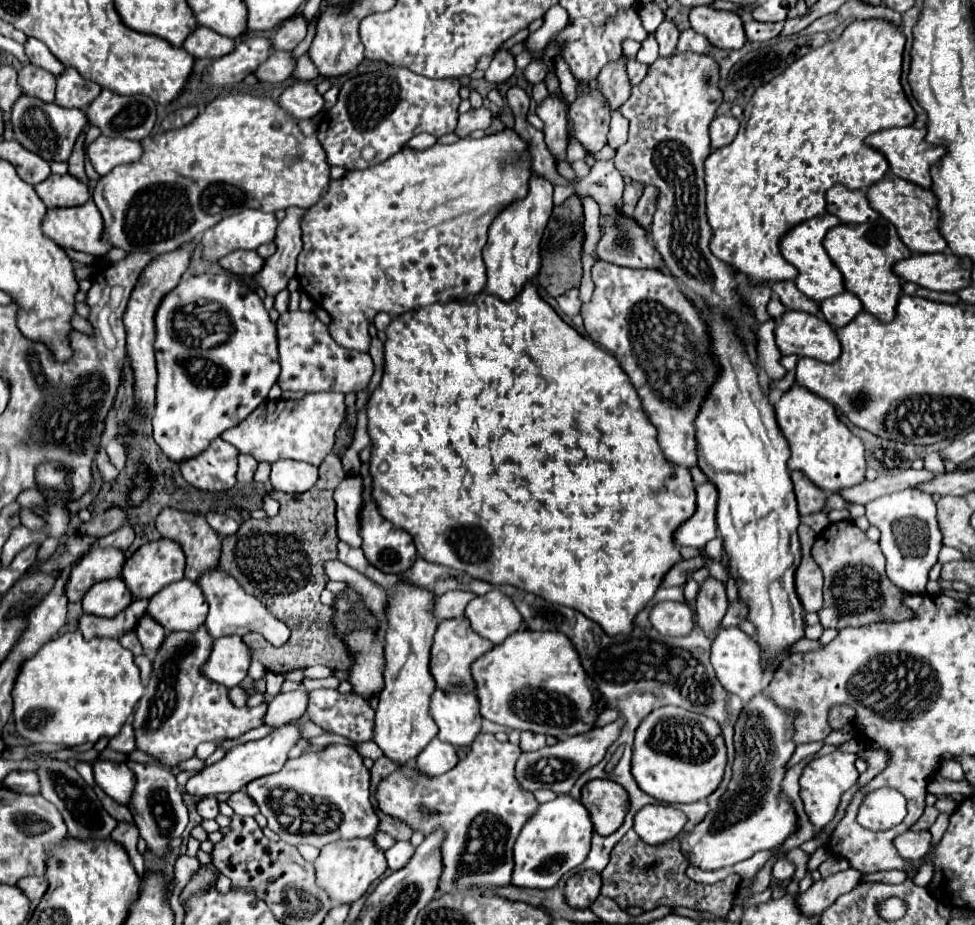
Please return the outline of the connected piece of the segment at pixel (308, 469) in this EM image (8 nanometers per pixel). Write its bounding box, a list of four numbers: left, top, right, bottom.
[271,459,317,493]

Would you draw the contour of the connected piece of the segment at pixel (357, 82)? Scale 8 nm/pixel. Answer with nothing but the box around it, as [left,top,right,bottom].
[319,63,461,171]

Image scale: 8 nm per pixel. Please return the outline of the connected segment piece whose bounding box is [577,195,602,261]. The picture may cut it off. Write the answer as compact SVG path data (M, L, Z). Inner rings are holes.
M577 196L581 199L585 215L584 230L586 232L586 241L584 243L584 250L586 253L592 255L596 261L599 261L600 259L596 253L596 245L601 237L602 217L600 207L590 197Z

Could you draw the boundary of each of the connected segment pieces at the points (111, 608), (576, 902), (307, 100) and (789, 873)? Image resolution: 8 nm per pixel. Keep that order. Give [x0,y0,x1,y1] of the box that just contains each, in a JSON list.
[[83,577,133,617],[565,869,601,909],[279,81,323,119],[773,859,795,883]]

